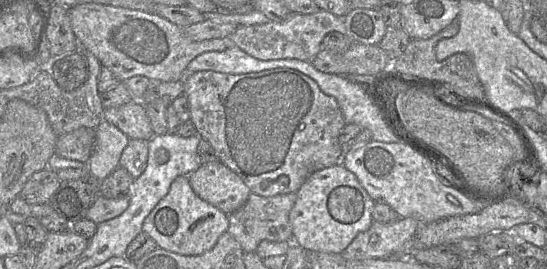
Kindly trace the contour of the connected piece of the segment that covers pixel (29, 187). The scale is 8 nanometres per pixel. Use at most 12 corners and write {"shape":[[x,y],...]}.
{"shape":[[45,168],[25,183],[19,197],[29,205],[45,204],[61,180]]}

